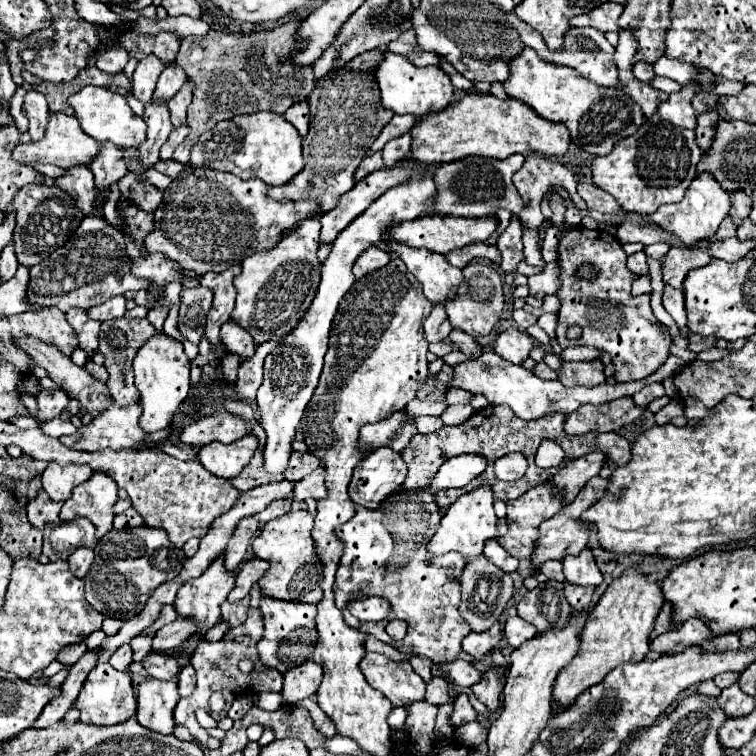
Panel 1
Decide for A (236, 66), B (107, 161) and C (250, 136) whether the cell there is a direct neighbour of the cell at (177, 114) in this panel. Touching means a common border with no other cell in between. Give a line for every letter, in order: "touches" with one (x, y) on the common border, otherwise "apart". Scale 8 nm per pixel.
A: touches (191, 98)
B: apart
C: apart

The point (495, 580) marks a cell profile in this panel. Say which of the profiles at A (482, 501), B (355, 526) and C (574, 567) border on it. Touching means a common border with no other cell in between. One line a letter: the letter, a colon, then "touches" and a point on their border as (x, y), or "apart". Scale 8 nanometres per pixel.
A: touches (474, 557)
B: touches (460, 599)
C: apart

